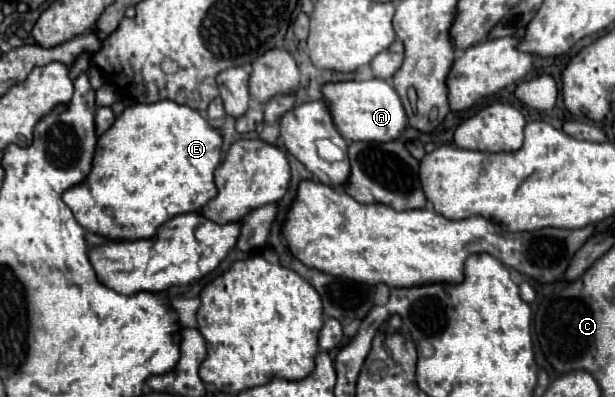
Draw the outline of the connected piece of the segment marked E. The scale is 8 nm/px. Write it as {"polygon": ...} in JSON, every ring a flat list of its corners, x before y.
{"polygon":[[159,100,159,102,153,102,153,104,133,104,133,106,127,106,121,116,117,116,117,120,113,122,113,126,103,136,99,136,97,148,95,148,95,156,93,156,93,168,91,168,89,176,81,184,71,186,63,194,63,202,71,208,75,220,85,230,89,230,93,234,105,236,109,240,139,240,139,238,151,238,155,234,155,230,161,224,165,224,167,220,171,220,173,216,187,214,187,212,199,212,217,194,217,188,215,188,215,182,213,182,213,172,219,166,219,158,221,158,221,136,219,136,219,132,215,128,211,128,207,124,207,120,197,110,191,110,189,106,179,106,179,104,171,102,171,100]]}

